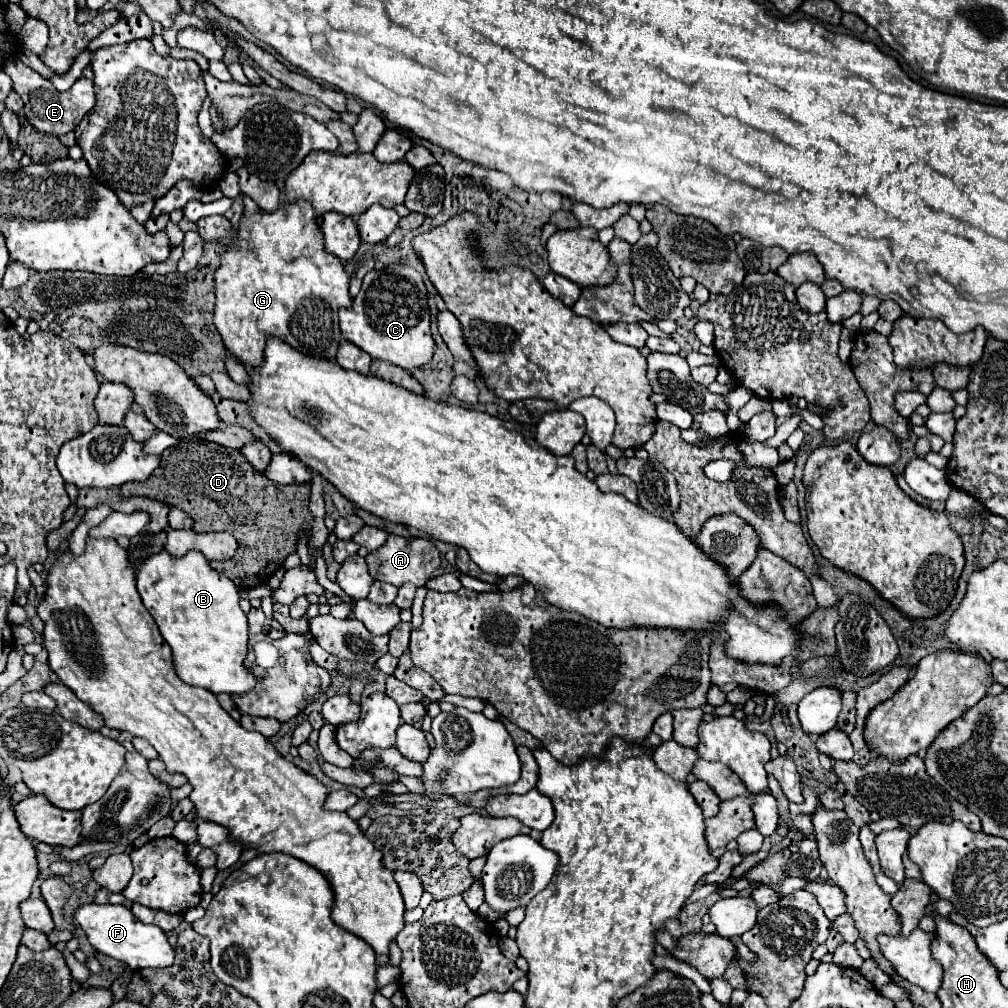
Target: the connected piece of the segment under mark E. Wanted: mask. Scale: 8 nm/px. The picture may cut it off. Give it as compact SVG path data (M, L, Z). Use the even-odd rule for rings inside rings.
M16 56L6 58L2 70L12 78L16 92L24 100L26 120L38 132L54 134L54 136L62 136L66 132L72 132L80 124L80 120L84 118L84 114L88 114L94 108L94 82L88 80L88 78L78 78L70 90L58 92L50 80L46 80L44 76L40 76L32 68L24 66Z

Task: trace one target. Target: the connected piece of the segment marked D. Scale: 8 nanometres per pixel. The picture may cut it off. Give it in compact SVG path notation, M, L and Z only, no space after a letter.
M180 440L176 446L170 446L162 452L160 466L152 472L152 476L144 482L128 482L120 488L122 496L146 496L160 502L168 502L192 516L196 532L230 532L238 540L238 550L232 560L226 562L210 562L210 566L228 576L238 588L254 588L266 584L268 578L284 566L284 560L290 552L296 550L296 536L304 528L312 528L312 514L308 510L308 494L310 484L292 484L292 496L288 496L288 486L276 484L262 474L258 474L240 450L228 450L220 444L206 440Z

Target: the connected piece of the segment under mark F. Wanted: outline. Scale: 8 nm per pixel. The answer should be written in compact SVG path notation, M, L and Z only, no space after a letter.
M86 904L76 912L76 922L86 932L88 942L102 954L126 962L132 970L142 968L168 968L174 964L174 948L168 944L166 934L154 924L142 924L124 906L114 904Z

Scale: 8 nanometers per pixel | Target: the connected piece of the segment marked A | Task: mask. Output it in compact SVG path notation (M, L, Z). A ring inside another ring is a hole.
M390 534L388 542L382 548L378 548L376 552L370 552L366 556L366 564L368 564L370 576L374 580L390 582L394 586L402 586L404 582L424 586L428 582L428 578L434 574L434 570L440 568L440 554L438 554L436 546L430 540L424 540L424 538L406 540L406 538Z

